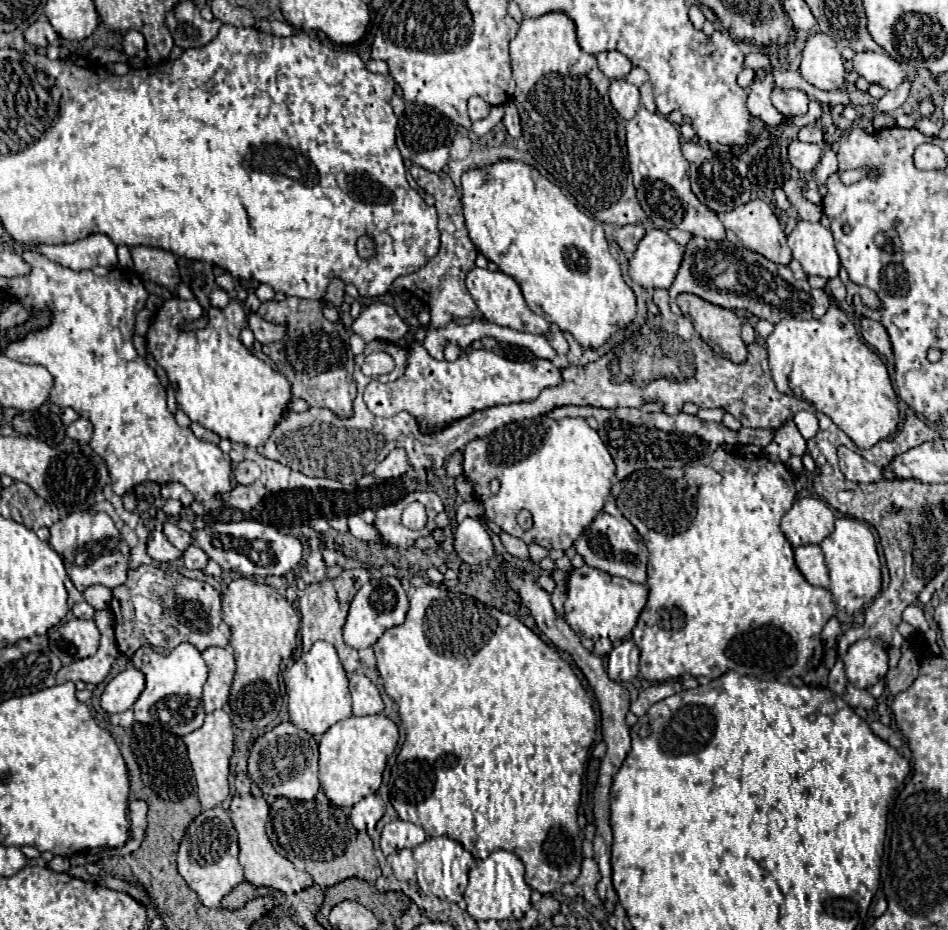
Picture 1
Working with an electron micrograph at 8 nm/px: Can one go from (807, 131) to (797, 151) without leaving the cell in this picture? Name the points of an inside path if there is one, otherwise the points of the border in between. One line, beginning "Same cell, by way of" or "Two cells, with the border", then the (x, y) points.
Two cells, with the border (797, 139), (801, 140), (802, 142), (814, 143), (824, 148)

